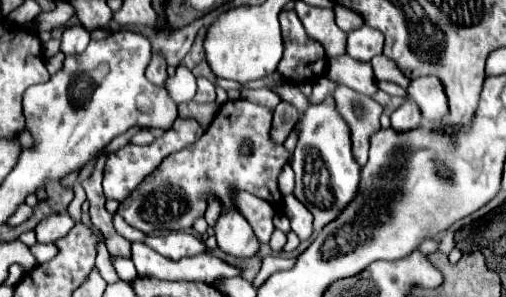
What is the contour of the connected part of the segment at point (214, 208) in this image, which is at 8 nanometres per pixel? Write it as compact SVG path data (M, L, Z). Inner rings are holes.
M208 195L208 209L204 214L205 220L207 221L209 227L214 227L221 211L221 203L218 201L217 197L214 195Z

